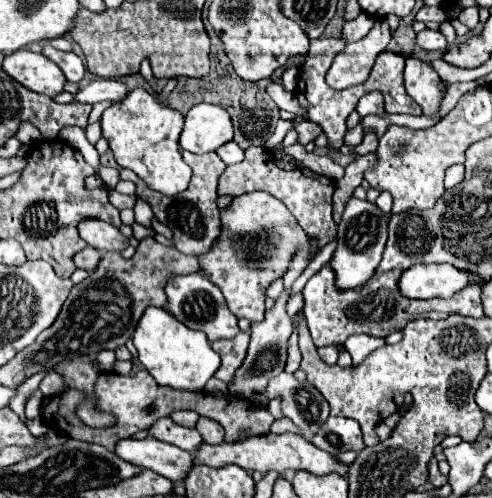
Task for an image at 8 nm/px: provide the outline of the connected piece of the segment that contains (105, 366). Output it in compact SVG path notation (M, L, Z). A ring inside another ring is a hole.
M102 350L97 354L97 360L100 364L101 372L112 372L113 366L116 361L116 356L114 351Z

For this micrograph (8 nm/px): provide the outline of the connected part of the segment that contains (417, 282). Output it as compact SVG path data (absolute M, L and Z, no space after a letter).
M416 264L402 272L398 290L412 300L426 300L434 296L452 296L452 292L470 284L472 276L450 268L450 264Z

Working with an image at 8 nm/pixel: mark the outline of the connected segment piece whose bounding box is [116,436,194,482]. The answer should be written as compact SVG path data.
M152 436L144 440L134 440L134 438L120 440L116 454L134 466L150 468L172 482L184 480L188 476L186 472L190 472L194 466L194 456L190 452L160 442Z

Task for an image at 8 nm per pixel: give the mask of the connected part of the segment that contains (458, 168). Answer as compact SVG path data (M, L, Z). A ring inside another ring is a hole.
M454 164L446 170L446 178L444 178L444 186L452 188L458 184L458 180L464 178L464 164Z

